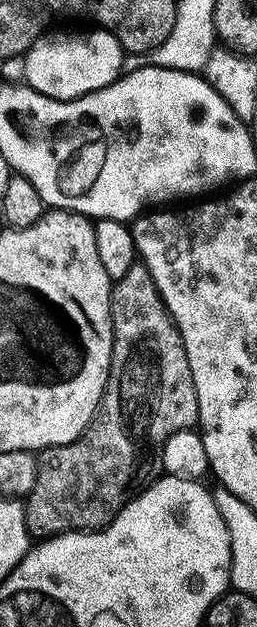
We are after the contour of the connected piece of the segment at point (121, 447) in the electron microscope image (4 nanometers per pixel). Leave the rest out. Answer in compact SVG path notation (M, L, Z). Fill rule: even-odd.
M136 262L133 270L129 270L129 274L123 280L113 284L111 289L111 319L115 322L115 349L111 359L111 377L107 383L107 389L103 395L99 412L95 415L95 421L83 431L83 437L77 442L73 442L69 446L46 449L38 457L39 469L37 470L36 485L33 486L31 494L25 500L27 528L30 530L32 537L50 538L69 532L101 532L104 528L109 527L118 518L119 511L126 504L130 504L144 488L148 487L149 481L156 475L154 472L155 468L157 472L157 453L162 449L166 440L179 432L192 431L198 425L199 403L197 402L197 386L193 382L193 370L189 366L189 358L183 345L183 335L179 333L179 328L175 325L174 318L167 314L165 302L153 282L153 274L149 274L149 270L141 262Z

